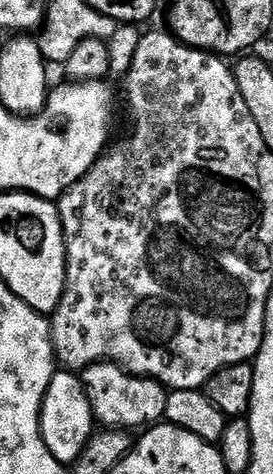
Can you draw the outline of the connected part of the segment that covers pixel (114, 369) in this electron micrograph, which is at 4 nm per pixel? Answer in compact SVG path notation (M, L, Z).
M103 361L81 370L80 380L94 412L95 422L110 431L135 431L153 427L166 416L168 390L150 377L137 377L113 361Z

